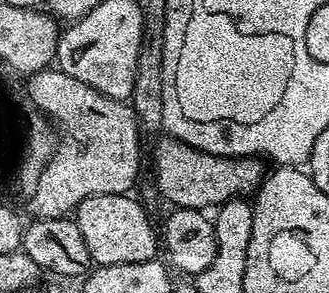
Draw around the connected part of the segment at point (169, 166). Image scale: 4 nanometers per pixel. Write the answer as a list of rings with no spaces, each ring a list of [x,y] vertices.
[[[164,136],[152,154],[156,186],[160,189],[161,196],[181,210],[207,211],[208,206],[218,208],[231,198],[251,195],[260,189],[260,184],[266,177],[263,165],[265,163],[259,157],[219,158],[210,152],[187,146],[171,136]]]

